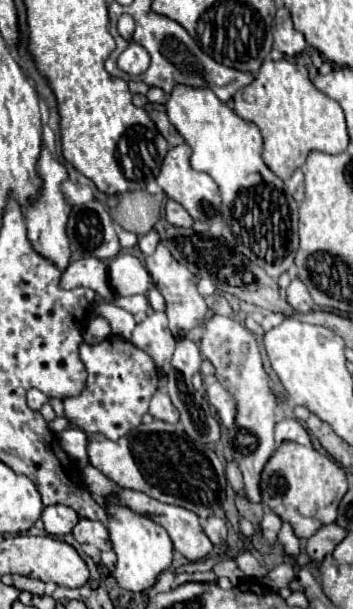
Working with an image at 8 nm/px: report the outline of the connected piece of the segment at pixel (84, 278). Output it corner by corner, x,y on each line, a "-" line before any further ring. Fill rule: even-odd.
81,258
71,262
61,278
61,288
77,288
85,286
95,290
99,296
109,298
113,296
109,282
107,282
107,266
99,258

